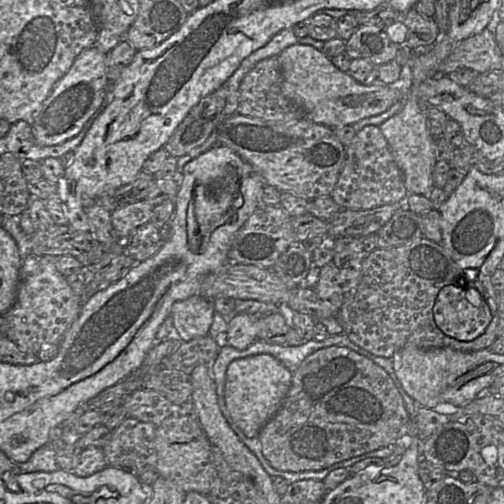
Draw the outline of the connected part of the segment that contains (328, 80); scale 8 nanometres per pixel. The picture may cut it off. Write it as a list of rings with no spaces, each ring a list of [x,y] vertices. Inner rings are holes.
[[[309,45],[289,46],[277,57],[281,66],[284,96],[304,112],[304,117],[332,129],[379,115],[405,98],[395,85],[381,81],[371,85],[359,83],[347,72],[339,70],[321,50]]]

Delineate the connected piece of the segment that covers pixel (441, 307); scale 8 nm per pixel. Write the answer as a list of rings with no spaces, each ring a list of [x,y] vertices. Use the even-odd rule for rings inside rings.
[[[448,284],[440,289],[433,306],[434,320],[446,335],[459,341],[472,341],[489,325],[488,303],[475,287]]]

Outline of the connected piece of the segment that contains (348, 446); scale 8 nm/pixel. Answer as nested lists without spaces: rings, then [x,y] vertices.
[[[342,346],[318,349],[293,373],[291,386],[277,413],[261,428],[262,453],[276,470],[322,470],[338,462],[393,445],[409,432],[410,416],[389,374],[367,357]]]

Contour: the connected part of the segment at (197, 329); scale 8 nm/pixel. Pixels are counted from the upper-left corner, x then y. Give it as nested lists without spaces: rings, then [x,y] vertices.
[[[201,294],[175,302],[171,308],[175,337],[187,342],[208,335],[214,313],[213,300]]]

